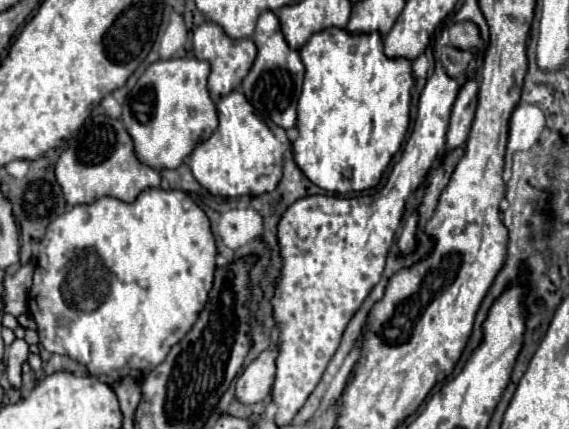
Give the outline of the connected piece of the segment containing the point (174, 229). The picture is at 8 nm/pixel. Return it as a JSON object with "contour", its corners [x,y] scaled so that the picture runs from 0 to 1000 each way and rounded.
{"contour":[[[260,441],[236,473],[179,459],[158,478],[120,483],[81,534],[67,580],[60,660],[49,678],[49,725],[67,758],[70,804],[84,823],[137,841],[158,874],[186,893],[200,893],[228,869],[250,869],[228,879],[253,888],[344,753],[373,674],[376,604],[380,562],[369,515],[323,445]]]}

